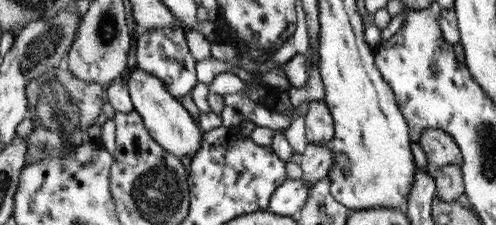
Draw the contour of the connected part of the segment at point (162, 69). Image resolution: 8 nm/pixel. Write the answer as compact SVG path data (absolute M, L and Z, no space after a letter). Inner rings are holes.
M178 25L163 27L163 29L149 29L139 36L137 40L136 67L147 71L157 79L163 81L163 85L176 98L182 98L187 93L193 92L193 88L199 83L196 70L196 59L193 57L185 39L185 29Z

